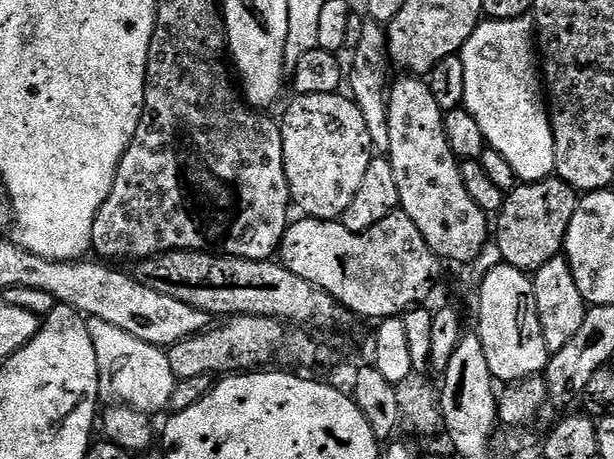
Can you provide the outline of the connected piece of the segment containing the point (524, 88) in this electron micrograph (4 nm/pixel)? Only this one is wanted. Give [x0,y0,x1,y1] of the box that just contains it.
[461,16,545,183]

